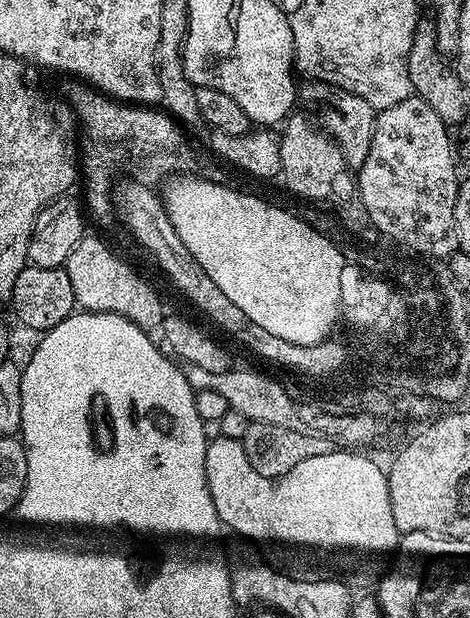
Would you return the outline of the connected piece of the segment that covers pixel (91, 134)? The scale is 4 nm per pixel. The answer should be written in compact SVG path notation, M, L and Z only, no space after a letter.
M80 80L73 83L68 90L68 102L72 105L77 120L80 121L78 162L82 167L82 182L85 182L83 201L91 217L93 214L100 222L113 221L112 174L127 176L145 184L151 183L151 178L163 179L177 172L197 176L206 179L207 182L223 186L235 183L236 179L233 178L231 169L225 168L215 157L204 158L184 143L185 131L178 125L177 119L169 116L163 109L149 108L144 104L129 104L110 98Z

